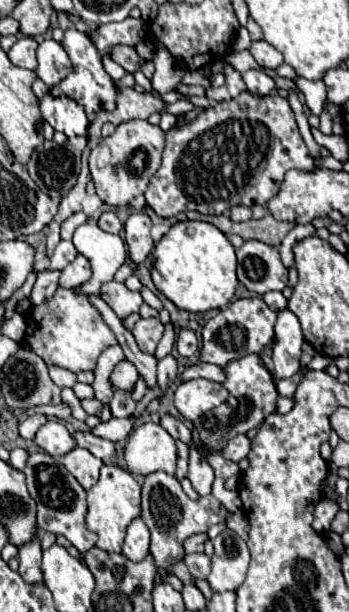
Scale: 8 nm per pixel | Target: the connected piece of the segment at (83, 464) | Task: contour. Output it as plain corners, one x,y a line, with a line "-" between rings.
72,449
70,453
60,457
60,463
76,477
76,481
84,487
90,489
98,481
98,471
104,465
98,457
94,457
88,449

